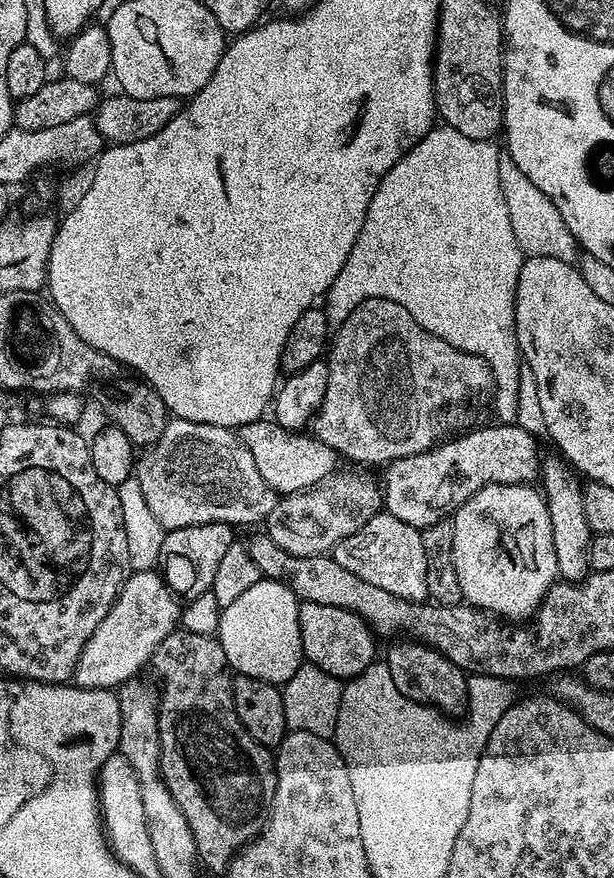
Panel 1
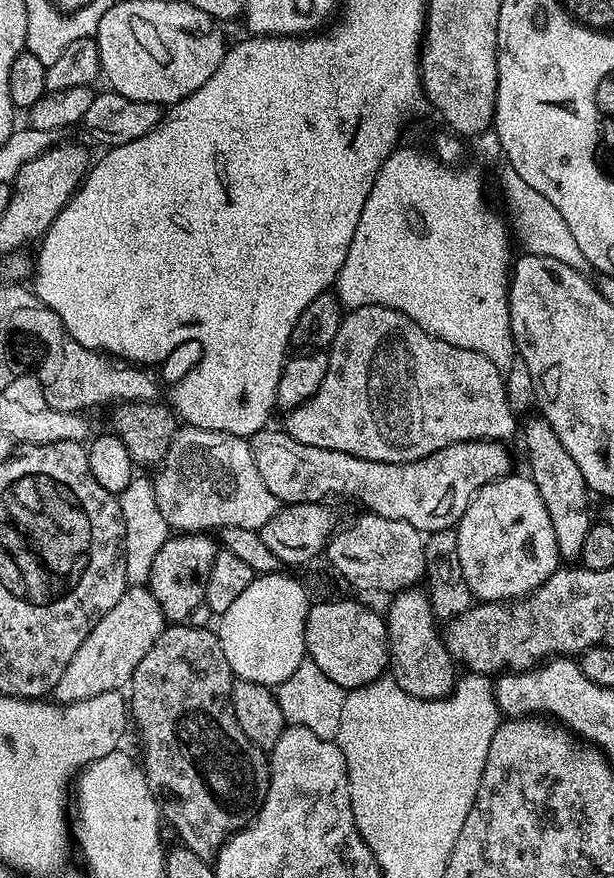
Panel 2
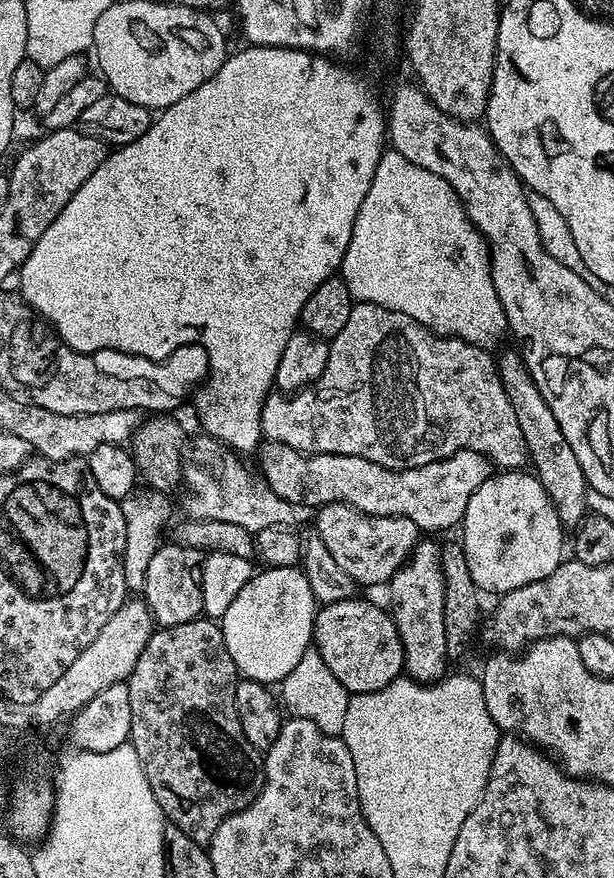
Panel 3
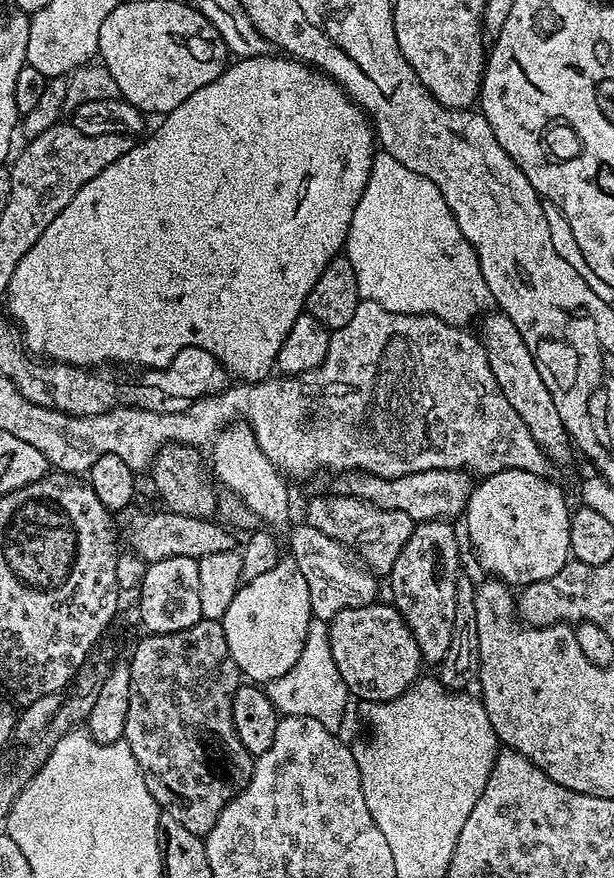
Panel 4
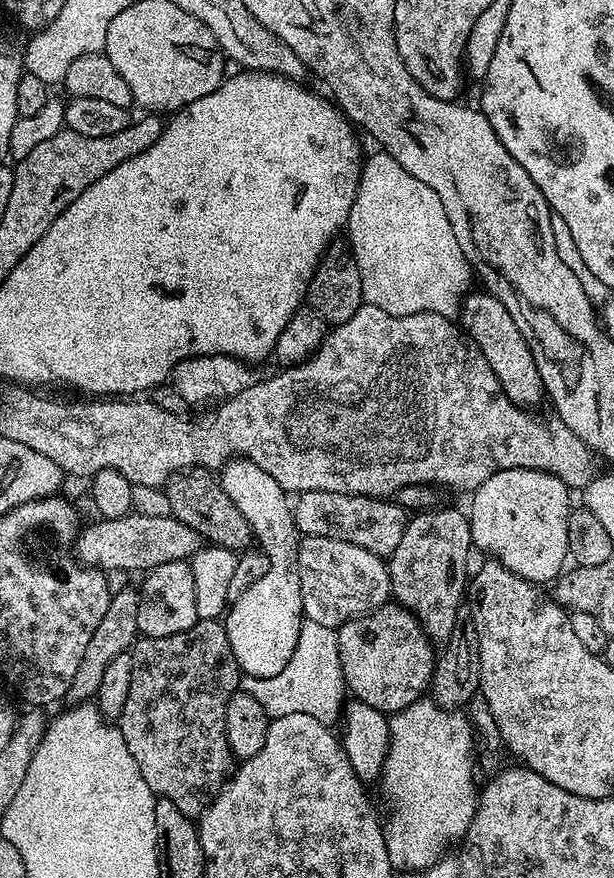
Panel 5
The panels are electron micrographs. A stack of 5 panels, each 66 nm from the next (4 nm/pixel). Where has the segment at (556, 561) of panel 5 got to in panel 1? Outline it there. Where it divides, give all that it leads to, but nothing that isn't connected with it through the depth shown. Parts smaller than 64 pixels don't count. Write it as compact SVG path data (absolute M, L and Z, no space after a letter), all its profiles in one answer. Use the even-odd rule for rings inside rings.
M531 483L491 484L475 492L451 517L454 526L454 570L458 570L464 600L474 608L481 608L483 612L491 612L493 616L509 622L527 621L558 580L548 504L543 495L532 487Z

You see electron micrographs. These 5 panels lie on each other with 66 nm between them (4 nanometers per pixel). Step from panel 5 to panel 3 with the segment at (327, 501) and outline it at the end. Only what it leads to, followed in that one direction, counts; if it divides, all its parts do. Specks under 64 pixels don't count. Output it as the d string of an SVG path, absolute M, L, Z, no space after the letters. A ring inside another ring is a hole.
M324 504L315 509L316 526L314 532L320 536L338 565L357 585L387 585L408 561L408 556L421 539L422 530L414 522L401 516L371 516L359 512L349 504Z

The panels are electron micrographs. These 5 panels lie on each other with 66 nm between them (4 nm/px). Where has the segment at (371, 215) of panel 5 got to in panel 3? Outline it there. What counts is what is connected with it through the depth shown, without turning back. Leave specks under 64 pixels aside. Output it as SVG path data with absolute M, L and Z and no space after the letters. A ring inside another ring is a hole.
M386 150L380 156L378 170L374 170L374 182L370 182L370 190L366 190L366 198L362 198L358 218L354 218L354 230L350 234L350 246L346 246L346 254L344 261L340 263L339 275L346 282L353 301L361 304L377 304L383 308L406 314L438 336L453 336L459 340L470 342L479 348L492 350L495 349L495 344L508 332L508 319L502 310L498 290L494 290L492 253L488 250L487 240L470 222L470 218L464 209L464 203L460 201L458 194L450 186L450 182L446 182L446 178L438 178L438 174L430 174L430 170L426 170L414 162L408 162L406 158L402 158L402 154L397 152Z

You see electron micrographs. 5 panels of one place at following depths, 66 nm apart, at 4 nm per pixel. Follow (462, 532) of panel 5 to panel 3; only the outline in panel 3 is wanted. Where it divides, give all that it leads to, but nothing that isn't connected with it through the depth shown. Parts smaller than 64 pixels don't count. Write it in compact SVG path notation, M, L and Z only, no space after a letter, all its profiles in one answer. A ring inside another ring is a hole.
M421 539L409 554L408 561L392 575L386 585L387 603L394 626L398 626L398 634L402 638L404 672L409 680L435 682L450 667L446 650L446 582L442 574L440 549L439 543Z

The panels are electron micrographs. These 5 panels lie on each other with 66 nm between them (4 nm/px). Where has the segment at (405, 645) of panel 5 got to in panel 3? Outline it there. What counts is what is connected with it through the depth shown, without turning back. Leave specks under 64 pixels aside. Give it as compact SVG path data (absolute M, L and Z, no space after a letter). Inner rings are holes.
M351 598L323 605L316 614L312 643L316 652L322 654L326 666L330 666L334 678L338 678L338 682L342 682L342 686L350 694L382 690L390 686L404 672L402 638L398 634L398 626L394 626L391 611L387 607L379 608L368 600Z

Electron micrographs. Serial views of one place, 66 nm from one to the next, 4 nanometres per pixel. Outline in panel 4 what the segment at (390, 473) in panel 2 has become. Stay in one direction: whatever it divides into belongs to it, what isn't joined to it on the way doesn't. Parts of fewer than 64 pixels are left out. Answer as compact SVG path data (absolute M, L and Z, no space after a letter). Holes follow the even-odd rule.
M422 470L418 474L402 474L402 478L382 478L369 472L346 472L332 484L331 491L341 496L356 496L382 510L402 510L414 522L453 518L468 507L468 495L474 480L463 470Z

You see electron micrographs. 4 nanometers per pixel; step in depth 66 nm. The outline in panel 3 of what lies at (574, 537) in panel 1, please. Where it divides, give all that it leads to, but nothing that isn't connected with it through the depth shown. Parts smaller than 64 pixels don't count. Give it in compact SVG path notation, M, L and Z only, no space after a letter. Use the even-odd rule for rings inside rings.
M519 351L504 352L498 356L498 367L506 398L510 398L510 406L514 406L522 438L526 438L526 450L534 475L542 482L546 494L554 502L554 510L561 524L565 529L575 530L584 521L585 516L589 515L586 502L589 486L582 474L582 466L578 466L578 458L574 455L570 442L566 442L562 426L558 426L558 418L554 418L554 410L546 406L542 390L538 390L534 378L528 373L523 355Z

